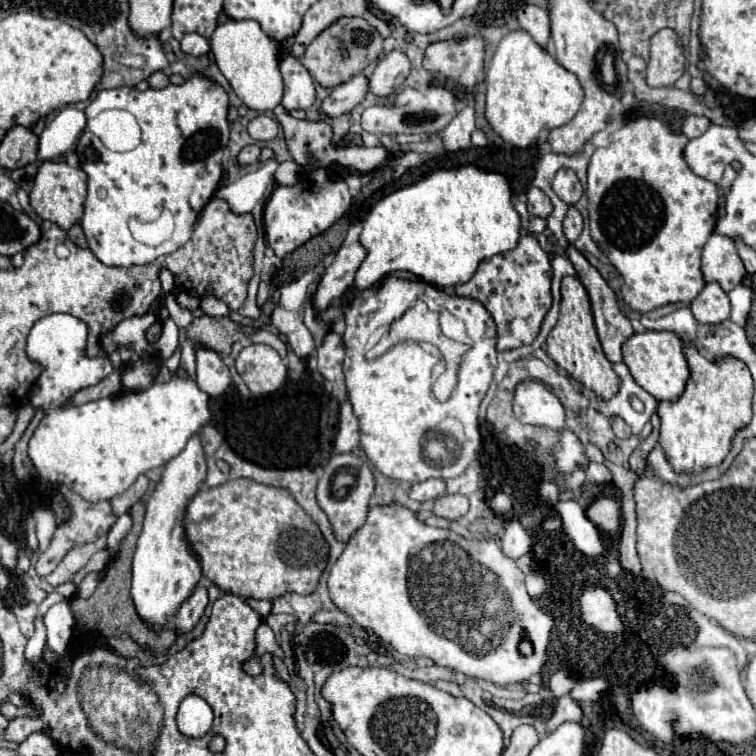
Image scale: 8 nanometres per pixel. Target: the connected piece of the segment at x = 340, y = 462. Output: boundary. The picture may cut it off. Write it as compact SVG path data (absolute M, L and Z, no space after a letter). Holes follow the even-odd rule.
M335 454L331 456L331 460L327 462L325 470L323 470L323 476L319 478L319 484L317 484L317 502L321 506L321 510L327 514L329 518L329 524L333 526L333 532L335 532L335 538L339 542L349 542L349 538L365 524L365 516L367 516L367 504L369 504L369 498L373 494L373 486L375 486L375 480L373 480L373 472L371 468L357 456L357 454ZM339 470L351 470L353 476L355 476L355 482L343 490L335 490L333 488L333 476L339 472Z

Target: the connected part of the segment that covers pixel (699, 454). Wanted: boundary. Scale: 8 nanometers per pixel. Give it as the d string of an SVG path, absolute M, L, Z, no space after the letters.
M685 348L685 356L691 368L691 378L683 396L677 402L659 402L659 418L661 418L661 436L659 446L665 452L673 472L677 474L701 474L707 468L719 466L731 450L731 440L735 434L745 428L751 420L751 398L753 398L753 380L743 362L705 362L697 350Z

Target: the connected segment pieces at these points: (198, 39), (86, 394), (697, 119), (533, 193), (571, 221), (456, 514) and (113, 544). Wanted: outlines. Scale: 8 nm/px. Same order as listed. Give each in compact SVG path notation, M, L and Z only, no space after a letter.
M185 34L185 38L181 40L181 50L191 56L205 56L209 54L211 46L209 40L203 38L201 34Z
M113 370L113 374L107 376L107 378L103 378L99 384L79 390L79 392L71 398L71 404L85 404L85 402L91 402L91 400L107 398L107 396L117 394L119 390L121 390L121 372Z
M687 116L685 122L683 122L683 134L687 138L697 138L709 128L709 124L711 122L707 118L703 118L703 116Z
M529 188L527 190L527 210L531 216L547 218L549 212L553 210L553 206L551 206L549 198L539 188Z
M571 206L571 208L567 210L565 220L563 220L563 232L565 232L565 236L567 236L569 242L575 242L575 240L579 238L581 230L583 230L583 218L581 218L579 210Z
M459 494L441 496L433 506L433 514L447 520L459 520L463 514L467 514L467 510L469 510L469 500Z
M123 514L117 518L117 522L113 524L113 528L109 530L109 536L107 536L107 550L115 556L117 554L117 546L121 544L121 538L125 538L125 534L131 530L131 516L129 514Z

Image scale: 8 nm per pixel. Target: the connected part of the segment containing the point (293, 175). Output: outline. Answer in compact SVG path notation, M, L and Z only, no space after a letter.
M293 160L281 162L277 172L275 172L275 180L277 180L277 184L293 186L297 182L297 178L299 178L299 172L301 172L301 166L297 162L293 162Z

